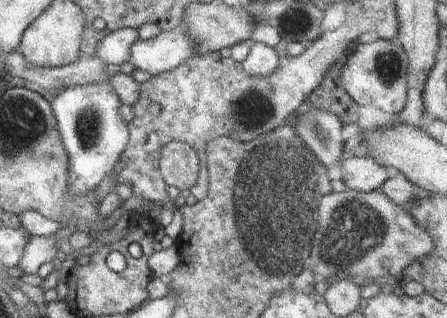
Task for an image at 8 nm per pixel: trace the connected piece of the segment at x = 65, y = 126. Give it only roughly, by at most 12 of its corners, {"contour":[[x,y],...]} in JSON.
{"contour":[[110,82],[50,103],[70,157],[69,197],[94,192],[129,143]]}

